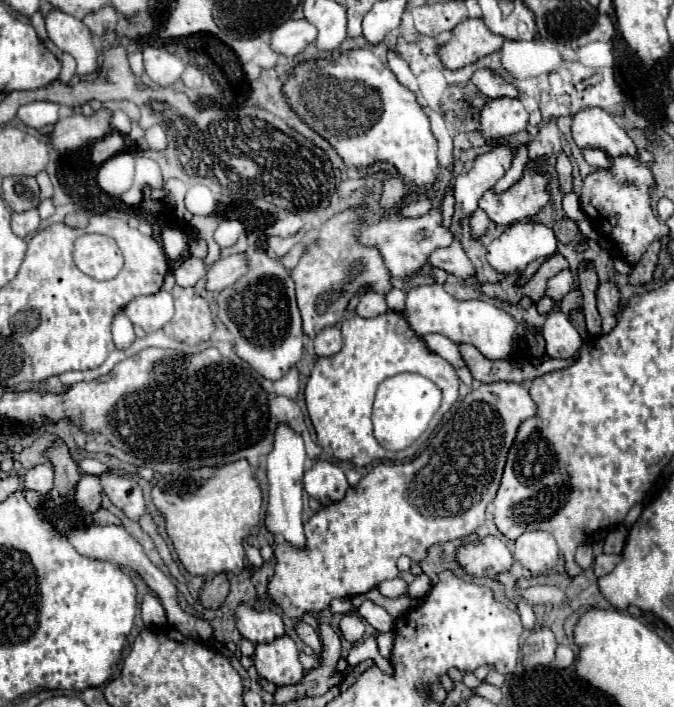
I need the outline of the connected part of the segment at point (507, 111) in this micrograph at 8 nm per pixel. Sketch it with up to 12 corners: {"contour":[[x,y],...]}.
{"contour":[[520,98],[490,100],[480,132],[504,138],[528,126]]}

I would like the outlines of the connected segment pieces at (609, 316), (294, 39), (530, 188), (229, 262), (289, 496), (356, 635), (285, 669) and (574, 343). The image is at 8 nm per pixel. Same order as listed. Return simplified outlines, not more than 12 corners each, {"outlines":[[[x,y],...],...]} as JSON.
{"outlines":[[[614,282],[596,288],[602,332],[608,334],[616,320],[620,290]],[[286,20],[272,34],[272,48],[300,54],[318,36],[308,20]],[[530,176],[478,206],[496,224],[532,218],[546,202],[548,176]],[[244,254],[218,260],[206,278],[216,294],[246,274]],[[288,424],[268,454],[266,526],[304,546],[304,440]],[[356,614],[340,620],[340,632],[348,642],[358,642],[364,624]],[[286,634],[256,644],[254,668],[276,686],[304,676]],[[554,302],[542,336],[550,358],[570,360],[582,346],[578,330]]]}

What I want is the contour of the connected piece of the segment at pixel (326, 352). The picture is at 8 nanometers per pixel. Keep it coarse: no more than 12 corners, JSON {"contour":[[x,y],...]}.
{"contour":[[328,326],[314,338],[318,356],[342,348],[338,326]]}

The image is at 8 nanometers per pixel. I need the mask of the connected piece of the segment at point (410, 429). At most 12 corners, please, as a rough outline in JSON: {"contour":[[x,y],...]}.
{"contour":[[418,374],[386,378],[374,436],[404,450],[430,430],[439,388]]}

